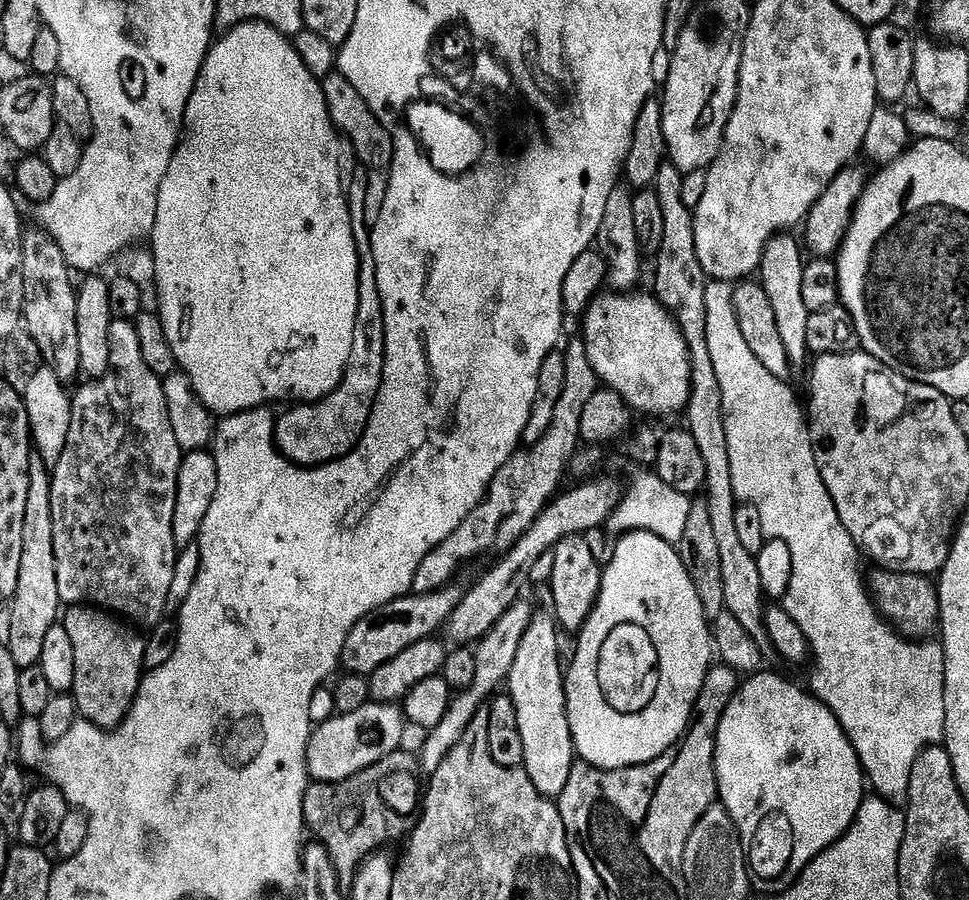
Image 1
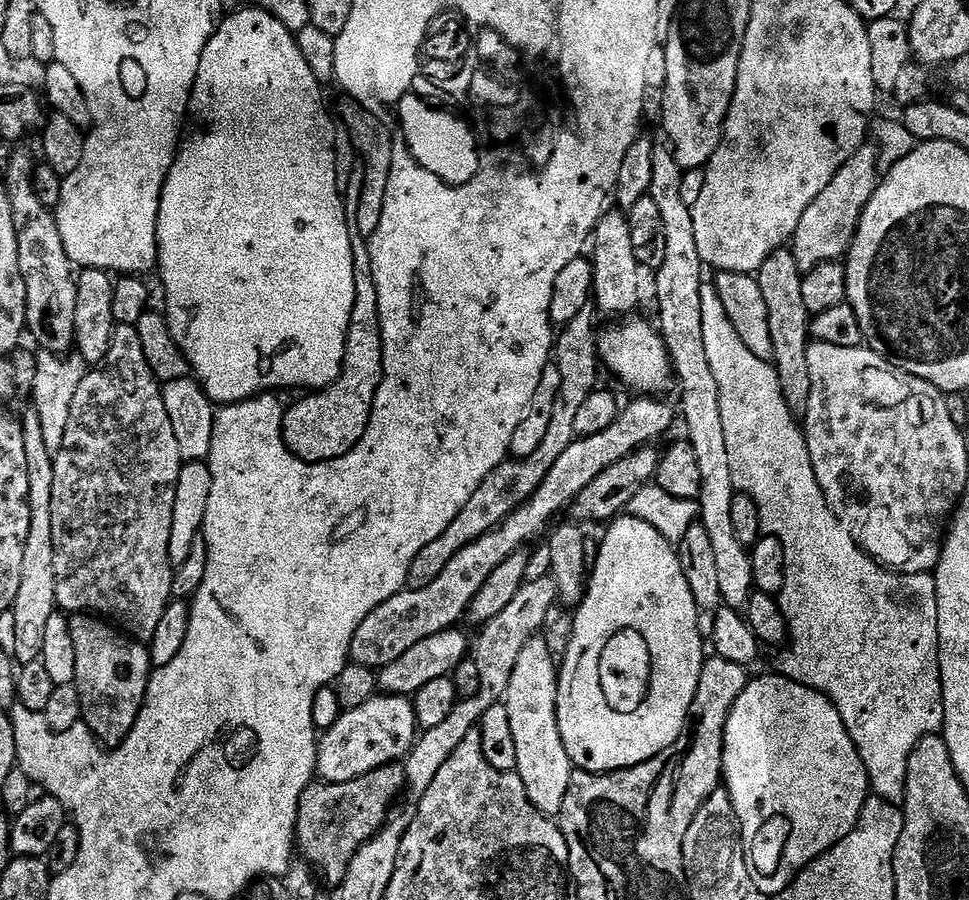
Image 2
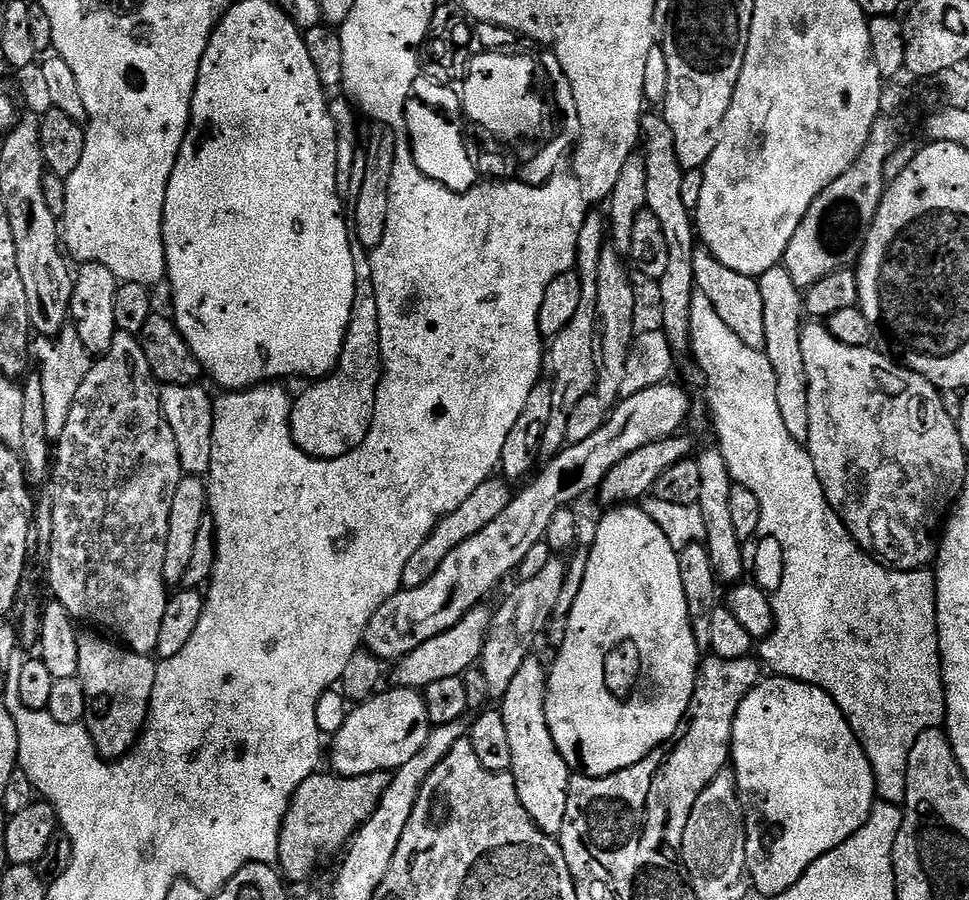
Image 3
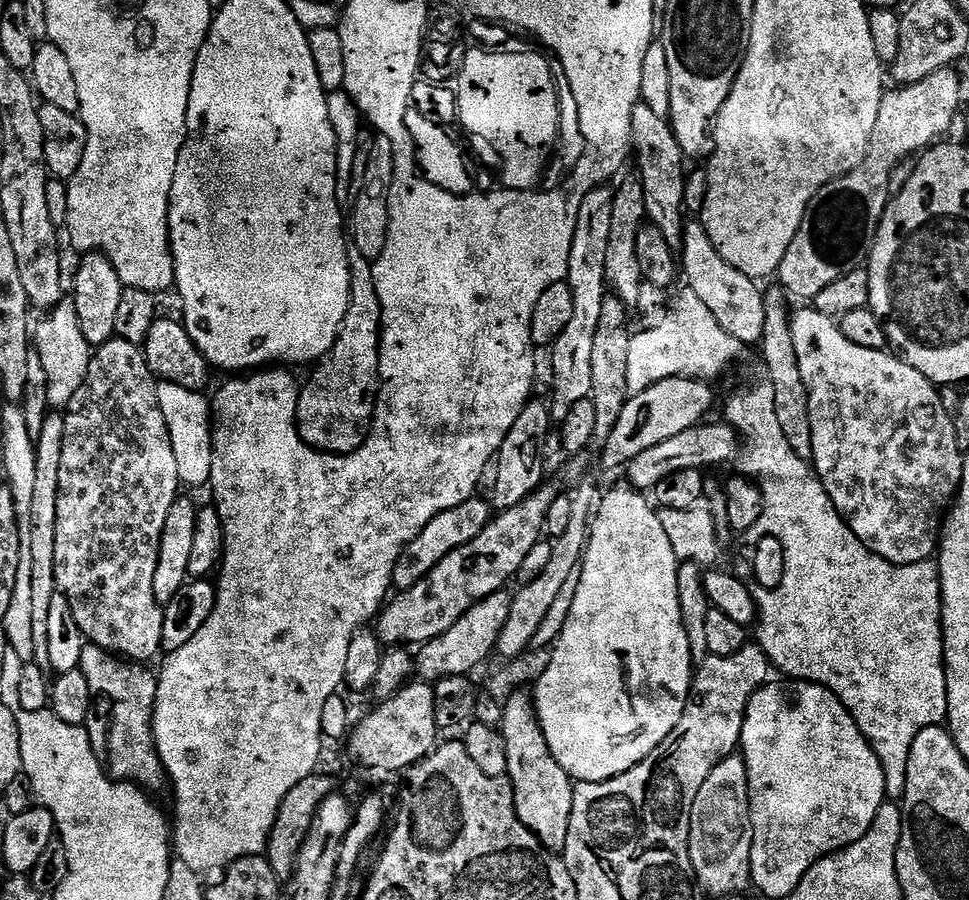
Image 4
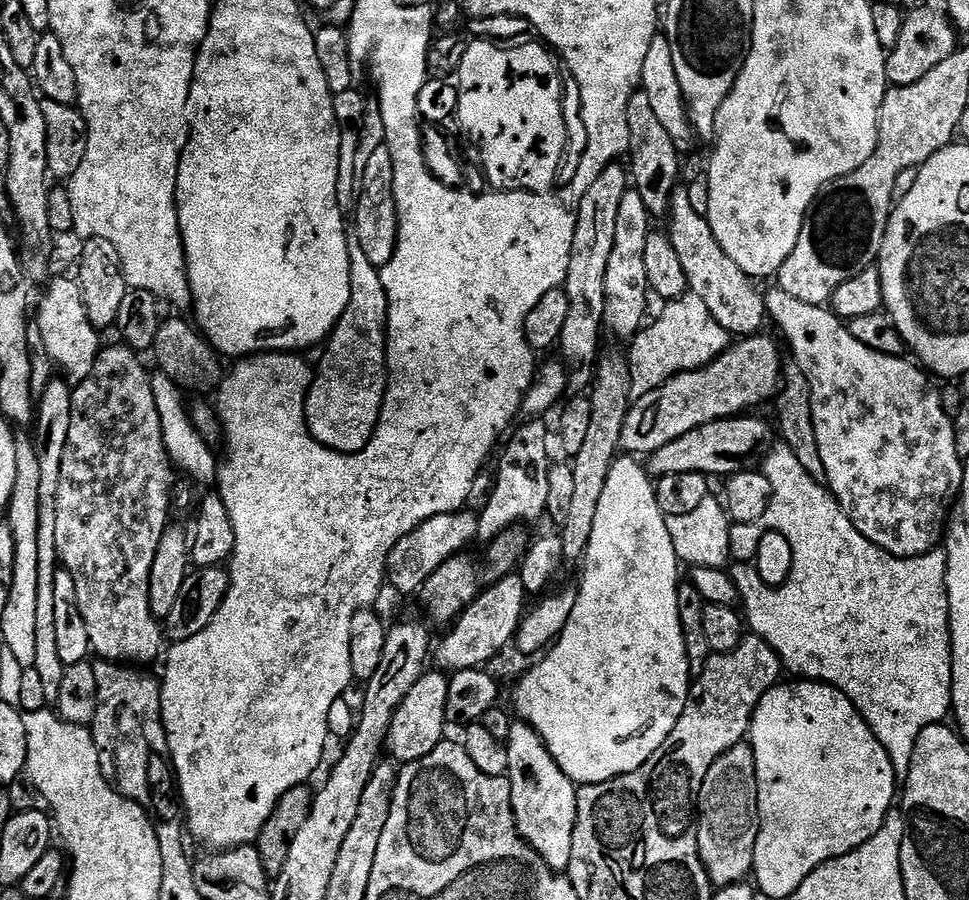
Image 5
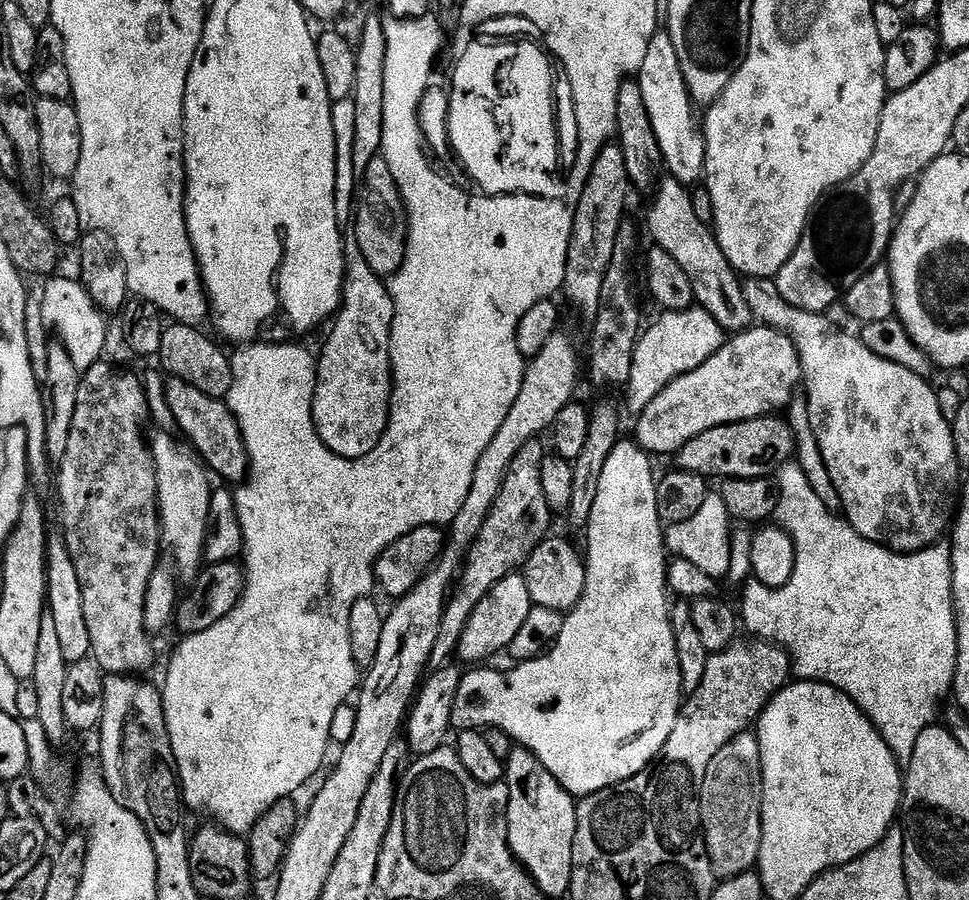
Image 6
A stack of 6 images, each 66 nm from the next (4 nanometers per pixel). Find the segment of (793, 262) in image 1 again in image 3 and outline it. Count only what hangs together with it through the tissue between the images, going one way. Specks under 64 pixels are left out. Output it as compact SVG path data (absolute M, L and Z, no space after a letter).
M782 264L757 277L762 293L763 317L765 319L766 342L764 351L774 369L775 388L778 390L778 406L786 430L795 441L807 443L810 430L809 388L802 357L801 329L804 325L803 293Z

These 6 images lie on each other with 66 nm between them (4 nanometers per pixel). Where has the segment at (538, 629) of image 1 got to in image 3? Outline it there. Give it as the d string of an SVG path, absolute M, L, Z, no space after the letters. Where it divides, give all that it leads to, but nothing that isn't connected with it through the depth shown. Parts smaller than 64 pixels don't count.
M529 658L522 662L522 670L514 674L514 682L510 682L510 690L502 698L504 705L499 705L498 711L506 722L506 731L510 738L510 758L512 759L512 777L518 786L518 798L522 806L526 806L526 814L547 836L559 837L562 830L562 818L566 818L566 798L568 797L568 781L570 769L562 758L558 746L554 746L554 738L550 734L550 726L546 722L546 694L548 693L548 672L536 661Z

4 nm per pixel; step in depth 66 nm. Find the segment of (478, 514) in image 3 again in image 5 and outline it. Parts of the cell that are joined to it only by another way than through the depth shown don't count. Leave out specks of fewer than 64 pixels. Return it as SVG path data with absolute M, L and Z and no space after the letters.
M468 511L438 514L422 522L410 534L406 534L406 538L402 538L402 542L398 542L398 546L394 546L394 550L390 550L388 555L387 583L391 587L393 584L404 596L410 595L411 592L412 595L419 593L424 583L434 574L434 570L438 570L438 566L445 564L452 556L461 555L467 549L464 547L472 539L474 541L477 539L480 517L475 511L473 513Z

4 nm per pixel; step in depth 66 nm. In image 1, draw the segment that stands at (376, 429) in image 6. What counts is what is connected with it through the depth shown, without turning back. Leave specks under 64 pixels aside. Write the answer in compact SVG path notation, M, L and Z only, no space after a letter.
M368 173L357 175L352 188L352 229L354 242L360 259L360 277L358 294L360 295L360 319L354 326L354 346L350 350L350 362L344 371L340 385L326 398L314 404L297 404L289 407L288 412L276 422L276 446L287 460L300 465L301 468L314 468L321 464L330 464L349 456L360 444L378 390L384 377L384 355L386 354L386 322L382 314L382 294L378 294L378 274L374 266L372 249L372 229L364 221L366 206L366 186Z

